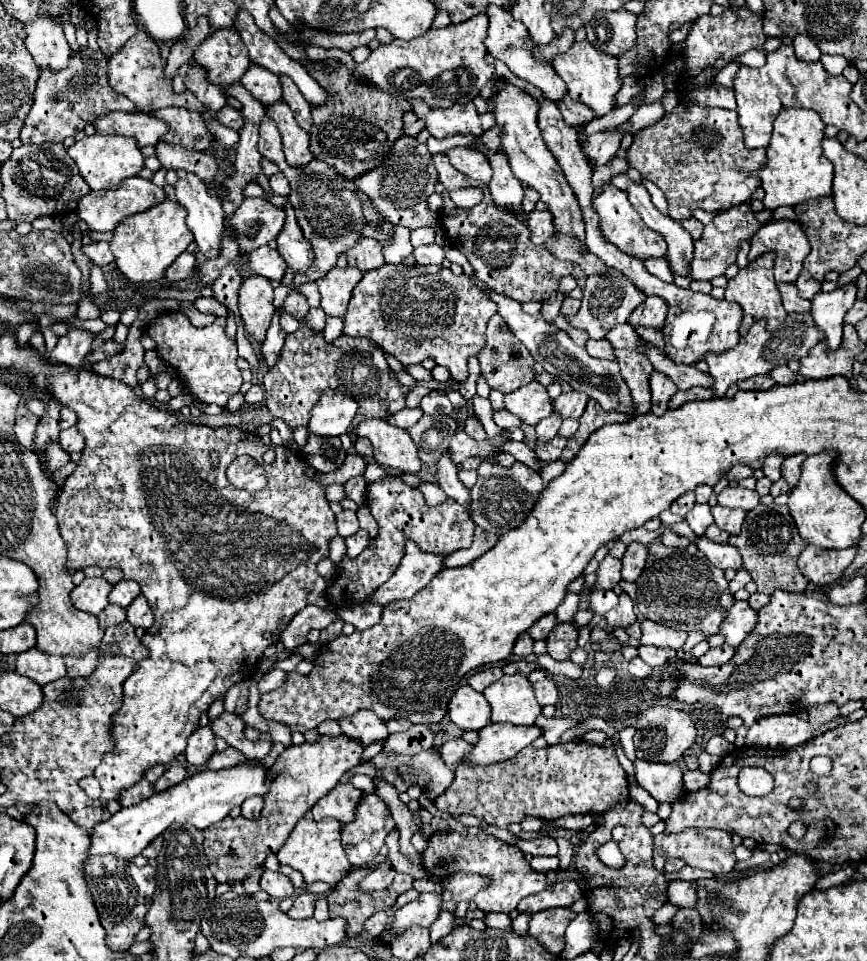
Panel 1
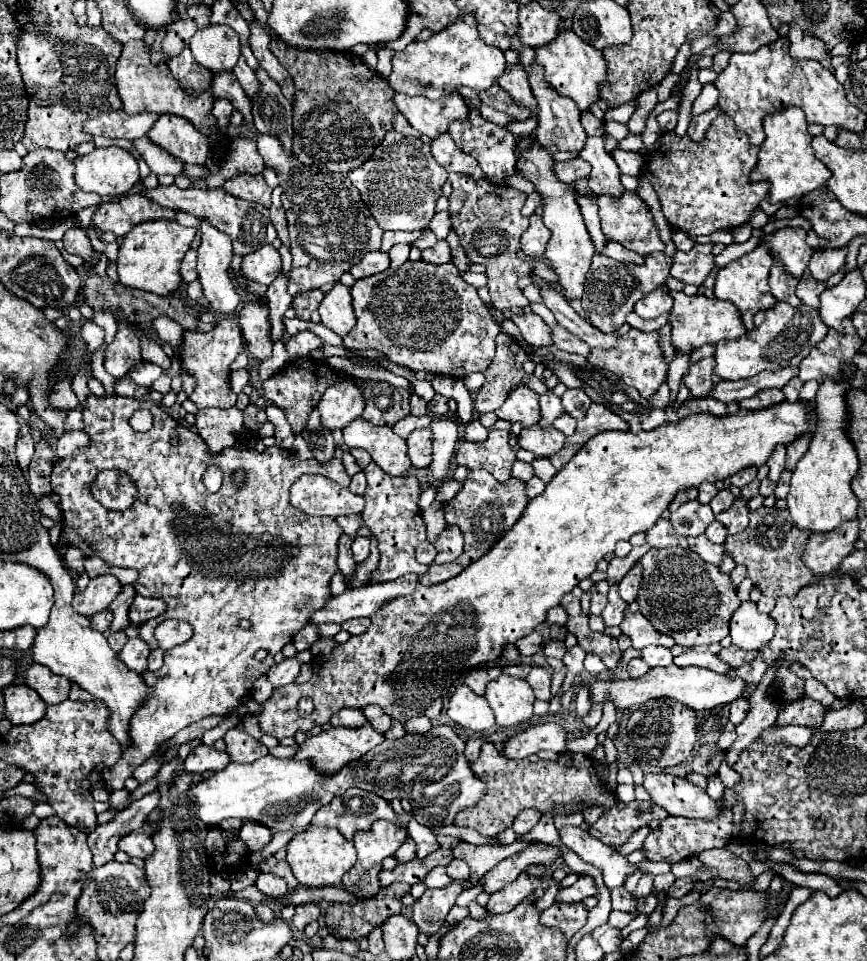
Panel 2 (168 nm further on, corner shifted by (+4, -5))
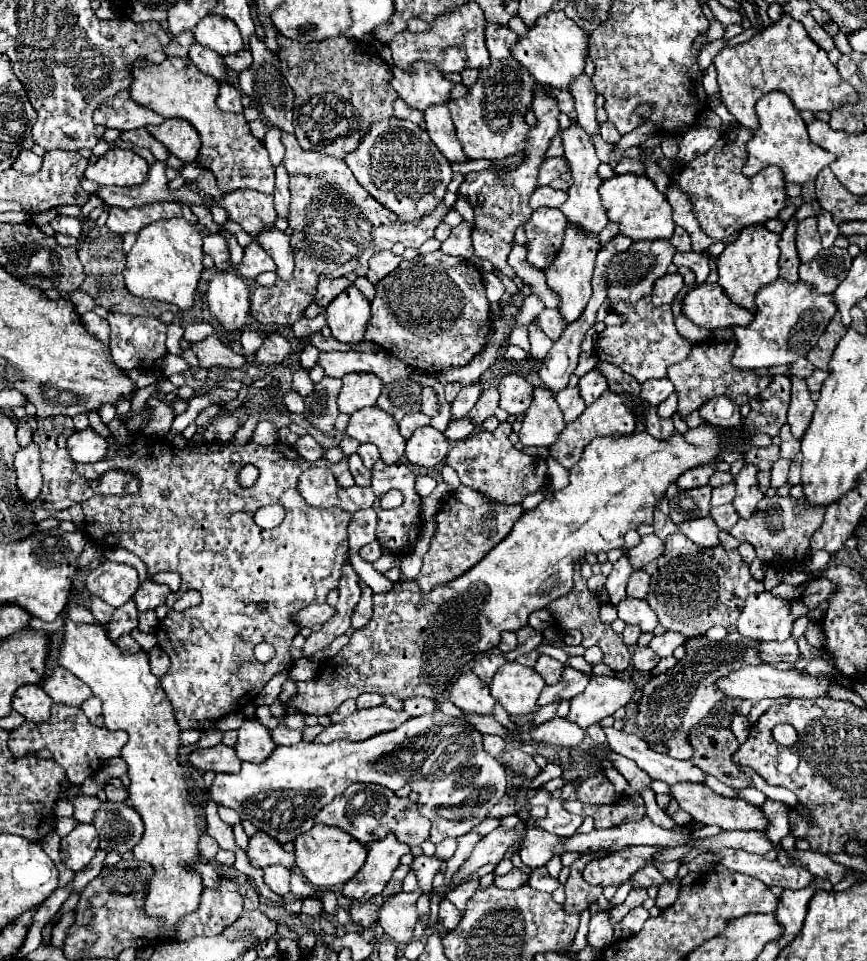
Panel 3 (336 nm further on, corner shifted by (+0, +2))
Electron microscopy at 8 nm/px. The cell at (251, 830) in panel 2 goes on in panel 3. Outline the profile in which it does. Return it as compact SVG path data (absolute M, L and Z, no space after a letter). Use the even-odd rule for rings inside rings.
M257 833L255 837L249 839L247 857L251 865L257 869L265 869L269 865L285 865L285 867L295 865L295 857L285 853L283 847L267 833Z

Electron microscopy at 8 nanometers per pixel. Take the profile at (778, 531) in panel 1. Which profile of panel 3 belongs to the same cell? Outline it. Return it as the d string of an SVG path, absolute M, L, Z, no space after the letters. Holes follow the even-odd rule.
M763 497L749 519L739 519L737 525L729 531L735 539L747 541L755 547L757 557L767 561L769 565L791 565L801 563L809 555L809 539L815 533L815 529L823 523L825 509L809 509L805 505L805 497L793 499L793 497Z

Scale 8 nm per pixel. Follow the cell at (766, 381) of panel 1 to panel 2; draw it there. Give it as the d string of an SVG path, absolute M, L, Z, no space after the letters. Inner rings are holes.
M771 388L771 390L765 390L765 392L757 392L755 396L751 398L745 398L739 402L739 406L743 410L759 410L759 408L767 408L767 406L773 406L773 404L779 404L783 402L785 396L781 390L777 388Z

